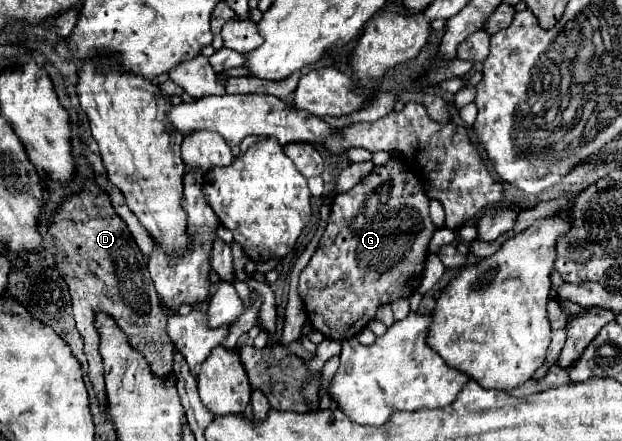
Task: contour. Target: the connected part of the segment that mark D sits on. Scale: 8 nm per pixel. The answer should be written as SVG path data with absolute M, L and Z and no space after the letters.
M91 184L81 194L65 198L53 218L51 234L57 246L57 266L65 278L73 302L73 316L77 330L85 342L85 356L89 362L89 380L99 400L99 408L107 412L103 358L99 354L99 330L95 328L95 314L109 314L127 336L133 350L145 356L155 378L169 378L173 372L173 344L165 334L167 312L153 288L147 270L147 258L137 248L125 222L115 214L111 198L105 190Z

